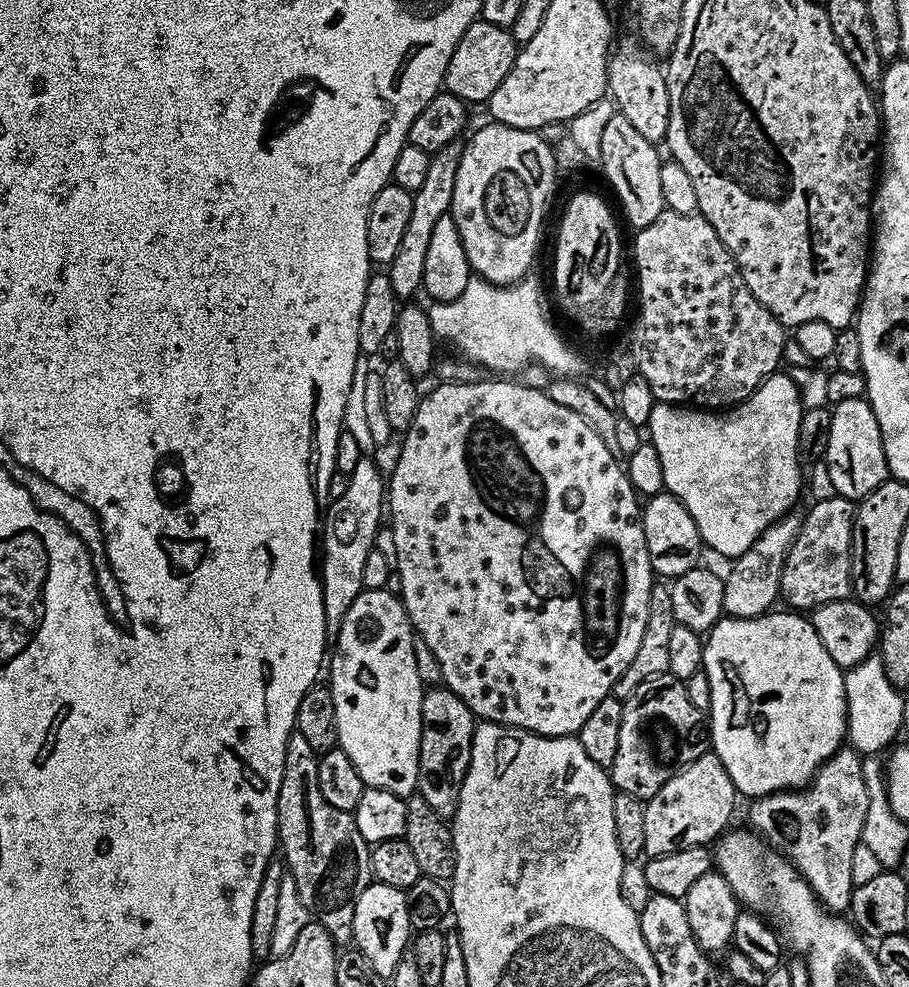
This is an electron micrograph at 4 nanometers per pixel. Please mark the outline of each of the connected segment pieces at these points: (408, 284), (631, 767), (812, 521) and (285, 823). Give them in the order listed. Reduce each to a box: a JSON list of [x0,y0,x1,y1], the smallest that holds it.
[[386,142,464,302],[610,674,709,802],[780,494,856,610],[276,731,373,946]]

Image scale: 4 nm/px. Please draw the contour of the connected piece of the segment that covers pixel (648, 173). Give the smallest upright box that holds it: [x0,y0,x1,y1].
[599,114,666,230]

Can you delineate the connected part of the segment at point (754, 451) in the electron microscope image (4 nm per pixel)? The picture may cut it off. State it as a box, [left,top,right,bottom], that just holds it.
[646,370,802,558]

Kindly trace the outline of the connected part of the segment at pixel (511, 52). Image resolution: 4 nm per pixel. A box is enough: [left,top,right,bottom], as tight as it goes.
[443,18,518,106]

